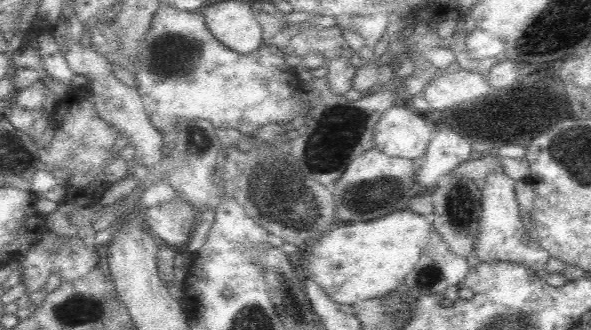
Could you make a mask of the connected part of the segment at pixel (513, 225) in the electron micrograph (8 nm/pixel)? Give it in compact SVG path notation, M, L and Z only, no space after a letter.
M503 171L491 172L484 180L479 235L473 255L480 262L506 261L525 265L534 271L545 269L550 258L549 254L542 249L535 238L531 238L525 229L516 200L516 181L510 177L511 175Z

